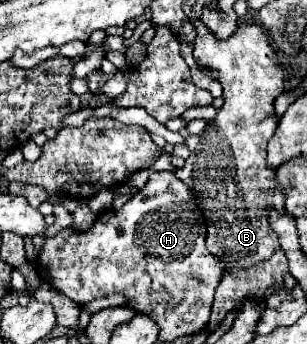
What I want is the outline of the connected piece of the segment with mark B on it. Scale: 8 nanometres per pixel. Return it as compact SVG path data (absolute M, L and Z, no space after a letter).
M199 18L193 20L193 26L197 30L195 60L201 68L219 72L225 102L199 136L185 140L191 156L183 168L175 168L175 174L203 206L209 238L223 242L225 252L219 254L219 260L225 264L225 274L241 272L271 258L279 246L267 224L267 208L271 204L271 208L283 210L285 196L279 192L275 170L267 166L267 142L279 122L273 102L283 92L283 72L263 26L237 22L237 30L227 40L219 40Z

